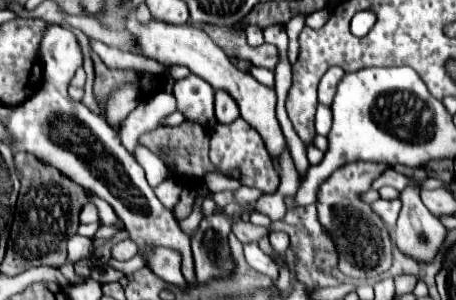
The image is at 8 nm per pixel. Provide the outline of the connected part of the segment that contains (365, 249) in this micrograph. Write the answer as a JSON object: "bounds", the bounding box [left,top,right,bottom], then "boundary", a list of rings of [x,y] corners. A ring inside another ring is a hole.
{"bounds":[317,161,393,279],"boundary":[[[367,161],[345,163],[337,171],[333,171],[331,177],[325,179],[317,191],[319,223],[333,237],[333,243],[339,255],[337,267],[341,273],[353,279],[379,277],[387,273],[393,263],[393,243],[391,243],[389,227],[371,209],[371,205],[361,201],[359,197],[361,193],[369,191],[373,177],[377,177],[377,173],[383,173],[383,171],[385,171],[385,165],[381,163],[367,163]]]}

